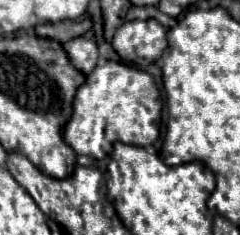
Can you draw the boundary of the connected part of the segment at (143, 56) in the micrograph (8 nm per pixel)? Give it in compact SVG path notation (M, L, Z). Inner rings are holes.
M156 19L126 21L118 27L112 45L122 61L148 67L166 49L166 29Z

